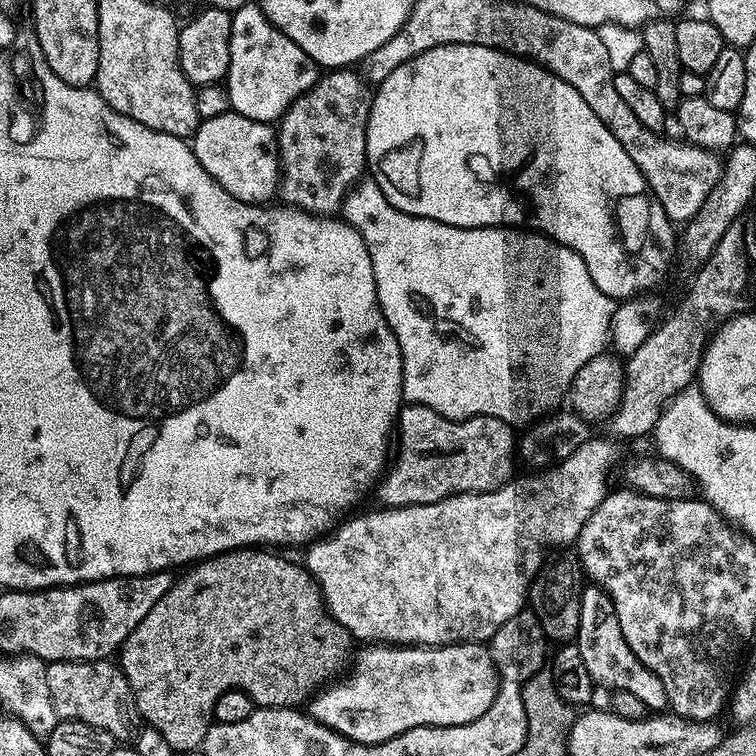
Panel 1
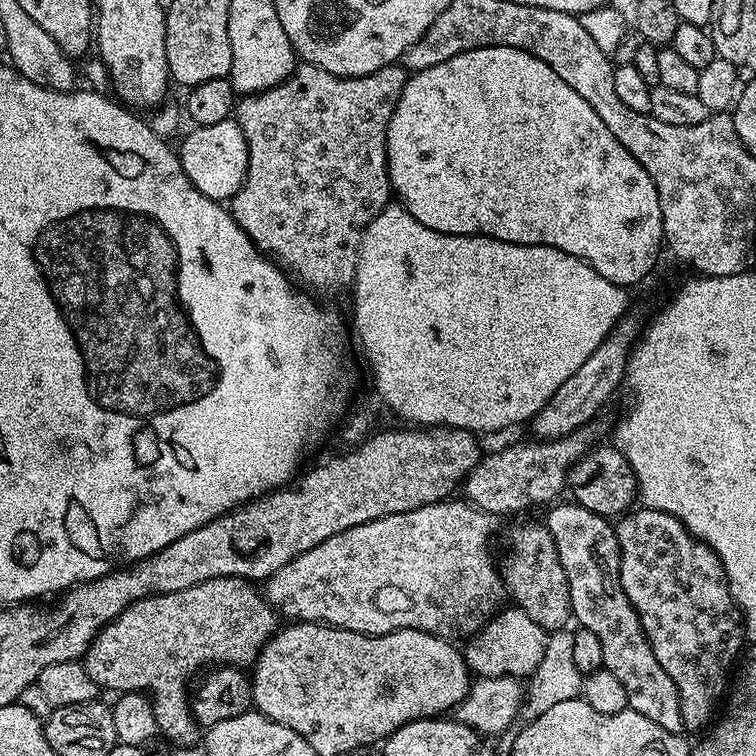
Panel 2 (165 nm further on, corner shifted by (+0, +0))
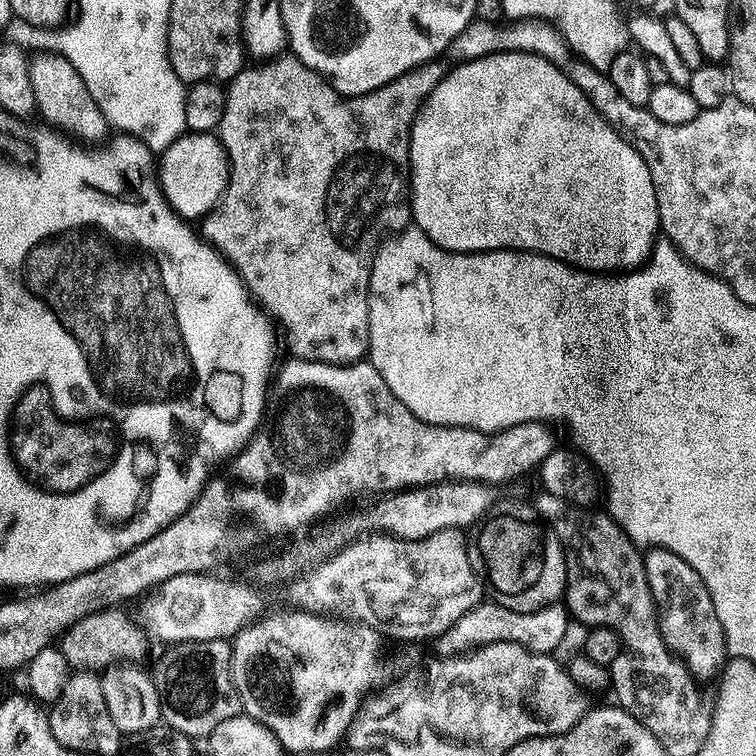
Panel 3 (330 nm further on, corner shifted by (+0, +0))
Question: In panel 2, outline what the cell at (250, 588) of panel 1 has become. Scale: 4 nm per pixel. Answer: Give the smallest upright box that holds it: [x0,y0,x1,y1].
[82,576,278,748]

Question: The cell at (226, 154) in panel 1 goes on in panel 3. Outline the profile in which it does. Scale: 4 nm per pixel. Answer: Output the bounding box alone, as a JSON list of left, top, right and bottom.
[158,131,228,222]

